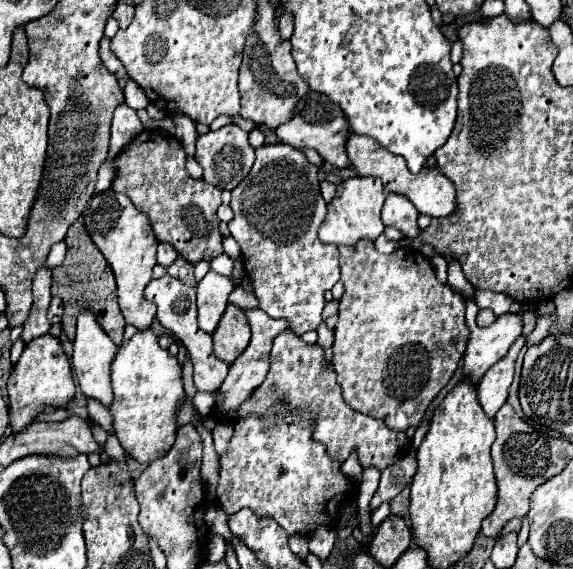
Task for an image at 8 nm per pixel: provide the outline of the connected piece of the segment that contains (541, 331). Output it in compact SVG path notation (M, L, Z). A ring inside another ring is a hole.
M545 314L545 316L539 316L537 318L537 326L535 330L531 332L531 336L527 338L527 344L535 344L535 342L541 342L547 334L549 334L549 328L551 324L555 322L555 314Z

